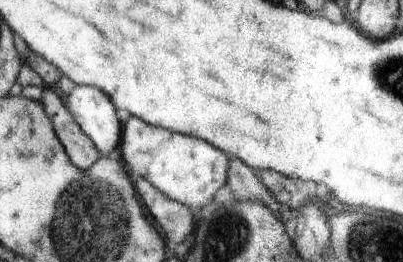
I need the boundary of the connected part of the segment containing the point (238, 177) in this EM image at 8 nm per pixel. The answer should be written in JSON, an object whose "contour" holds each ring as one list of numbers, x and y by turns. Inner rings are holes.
{"contour":[[231,157,230,181,227,184,238,199,253,198,253,200,265,204,281,220,281,214,278,211,281,204,277,202,270,190,255,177,254,169,243,164,238,158]]}

